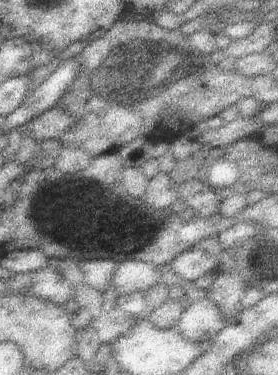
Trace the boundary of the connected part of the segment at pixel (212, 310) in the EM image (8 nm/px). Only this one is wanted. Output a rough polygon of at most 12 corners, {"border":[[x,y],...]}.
{"border":[[196,297],[177,332],[202,343],[226,326],[211,300]]}

